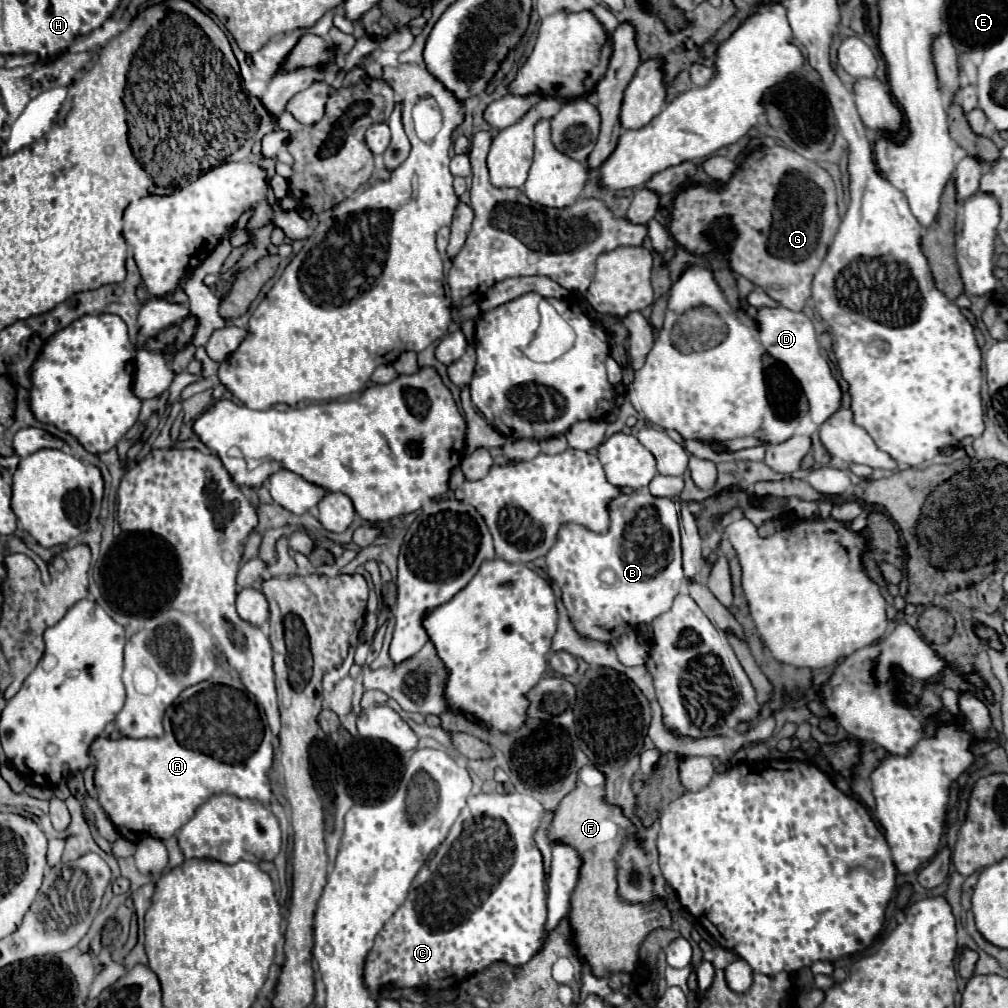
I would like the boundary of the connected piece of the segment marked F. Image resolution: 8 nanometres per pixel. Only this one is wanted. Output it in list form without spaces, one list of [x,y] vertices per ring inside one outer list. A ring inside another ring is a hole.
[[[583,782],[569,792],[555,810],[549,838],[563,838],[579,850],[583,858],[583,870],[579,886],[571,896],[571,926],[579,956],[593,968],[595,976],[607,976],[613,972],[635,972],[639,968],[639,946],[647,934],[655,928],[671,928],[673,916],[663,898],[649,902],[625,902],[617,888],[617,858],[623,842],[637,834],[635,824],[623,814],[623,810],[605,800],[605,788],[587,788]]]

